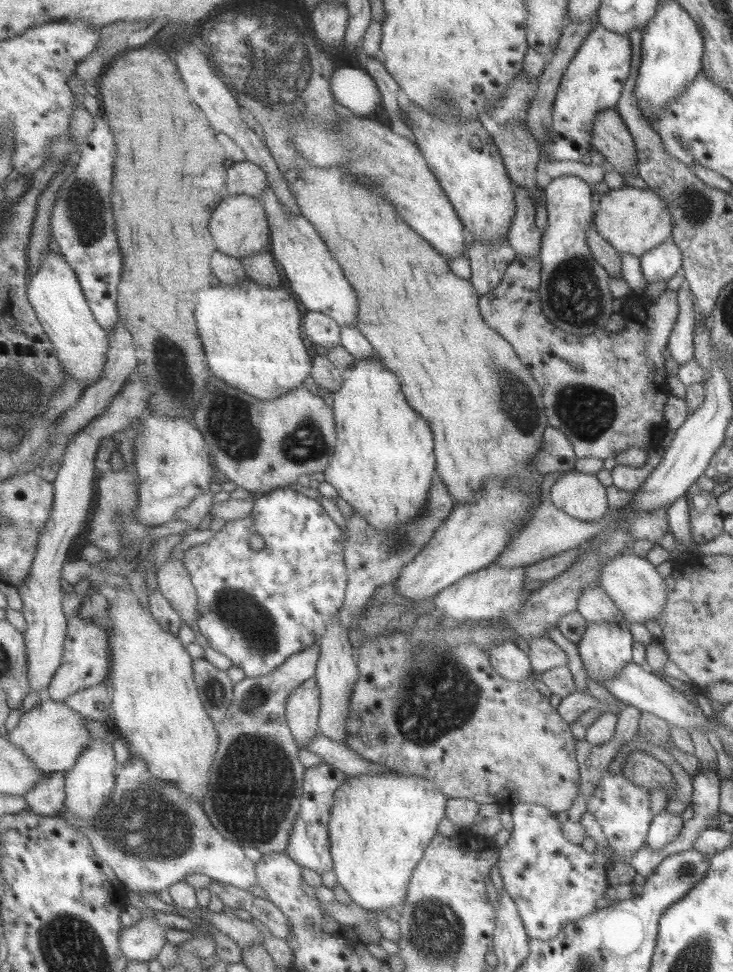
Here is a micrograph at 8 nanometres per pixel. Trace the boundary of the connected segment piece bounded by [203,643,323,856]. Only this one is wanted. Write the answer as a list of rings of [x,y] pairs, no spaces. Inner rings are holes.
[[[316,643],[304,652],[291,656],[284,666],[270,674],[258,678],[246,676],[237,683],[234,703],[228,711],[228,717],[218,726],[220,750],[212,767],[209,794],[203,802],[204,809],[216,828],[229,840],[244,847],[256,847],[264,856],[289,852],[295,824],[303,810],[308,768],[300,760],[302,746],[288,722],[287,708],[292,693],[317,676],[322,655],[323,645]]]

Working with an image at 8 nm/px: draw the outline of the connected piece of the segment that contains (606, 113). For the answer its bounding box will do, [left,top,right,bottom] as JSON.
[592,108,639,180]

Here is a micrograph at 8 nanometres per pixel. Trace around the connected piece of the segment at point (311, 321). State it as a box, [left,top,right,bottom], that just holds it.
[304,311,343,350]

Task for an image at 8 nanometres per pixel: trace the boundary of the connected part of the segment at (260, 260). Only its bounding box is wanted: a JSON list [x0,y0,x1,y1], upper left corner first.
[242,251,284,287]

